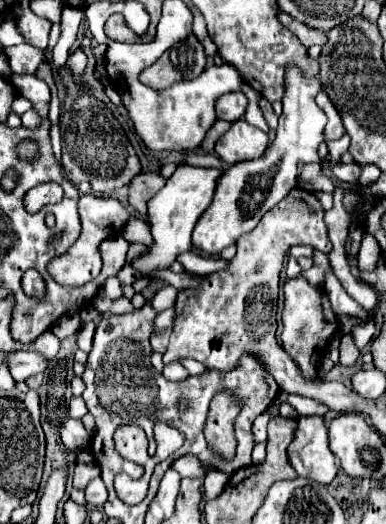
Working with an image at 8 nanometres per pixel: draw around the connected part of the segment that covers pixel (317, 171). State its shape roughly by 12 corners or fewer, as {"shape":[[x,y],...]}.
{"shape":[[305,164],[299,177],[317,191],[333,194],[335,186],[318,164]]}

